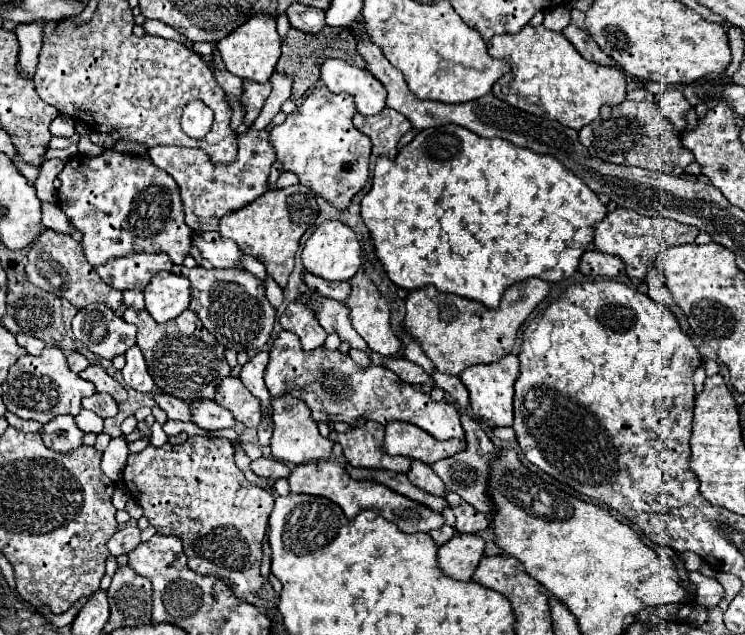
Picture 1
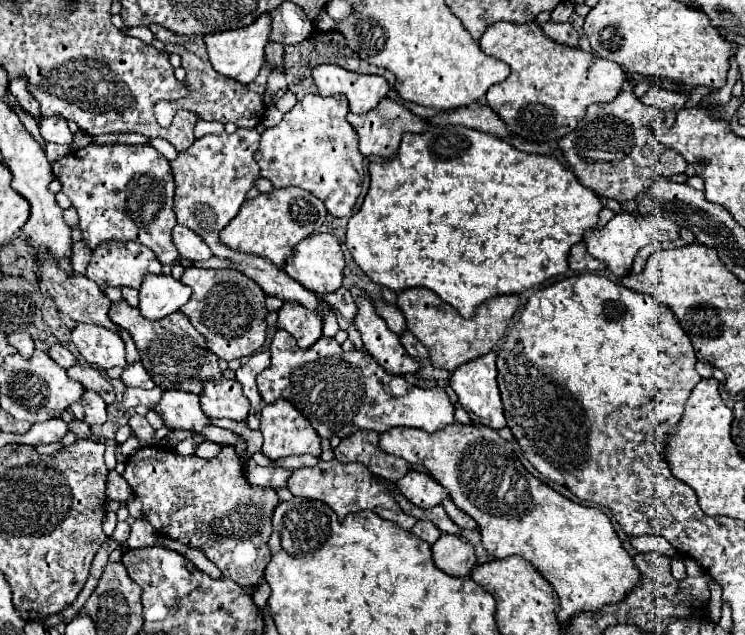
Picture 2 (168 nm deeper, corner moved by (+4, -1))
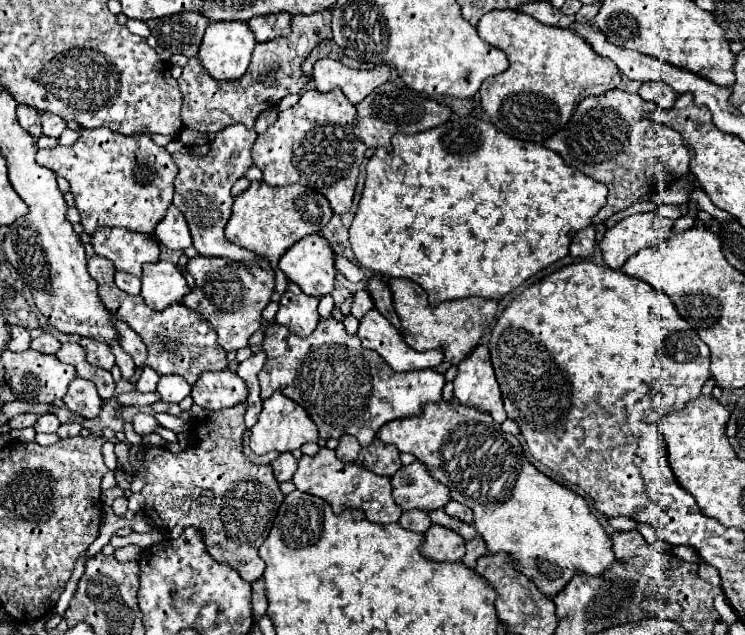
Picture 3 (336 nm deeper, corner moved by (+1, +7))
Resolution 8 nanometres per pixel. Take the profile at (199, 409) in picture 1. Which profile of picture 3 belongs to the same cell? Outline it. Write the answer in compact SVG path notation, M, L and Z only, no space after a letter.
M165 374L157 382L157 392L159 392L163 402L175 402L175 404L179 404L185 396L189 396L191 386L179 374Z

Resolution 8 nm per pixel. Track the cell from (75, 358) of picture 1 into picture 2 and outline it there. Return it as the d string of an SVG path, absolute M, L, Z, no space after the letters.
M56 344L56 346L48 348L48 356L50 356L58 366L62 366L62 368L72 368L74 364L78 364L78 360L74 358L74 354L72 354L68 348L64 348L62 344Z

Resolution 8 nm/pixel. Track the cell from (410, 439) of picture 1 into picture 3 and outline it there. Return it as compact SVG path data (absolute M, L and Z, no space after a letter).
M441 400L435 404L429 402L417 416L387 422L377 436L385 444L397 446L399 452L413 454L419 462L427 466L429 474L435 480L449 486L449 496L461 504L467 504L473 510L473 526L485 540L489 554L509 554L509 558L515 562L513 568L527 576L541 592L545 592L545 596L555 596L557 592L561 592L577 572L597 576L605 568L609 568L609 564L613 564L609 536L591 514L587 500L539 472L523 456L519 440L513 434L505 434L501 430L501 424L495 422L489 414L479 412L477 408L461 406L457 400Z

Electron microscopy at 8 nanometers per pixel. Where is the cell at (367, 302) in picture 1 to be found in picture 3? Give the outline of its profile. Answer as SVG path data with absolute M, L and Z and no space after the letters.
M375 308L359 320L357 336L361 338L363 348L375 350L397 372L435 368L443 362L443 352L439 350L417 352L409 348L401 332Z

